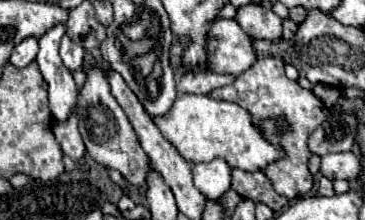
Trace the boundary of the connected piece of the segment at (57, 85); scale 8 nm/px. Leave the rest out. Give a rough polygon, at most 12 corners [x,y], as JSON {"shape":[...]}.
{"shape":[[65,25],[39,39],[37,63],[49,85],[49,109],[65,121],[77,103],[77,85],[59,57]]}

